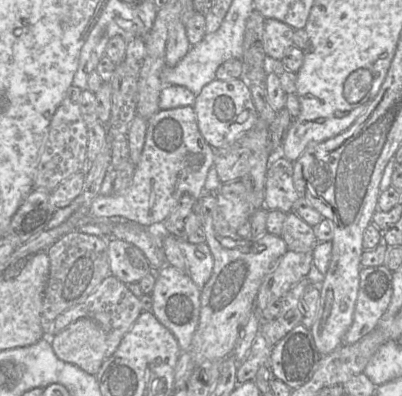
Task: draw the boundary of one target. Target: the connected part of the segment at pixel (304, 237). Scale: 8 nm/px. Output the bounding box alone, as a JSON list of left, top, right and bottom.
[281,212,318,253]

